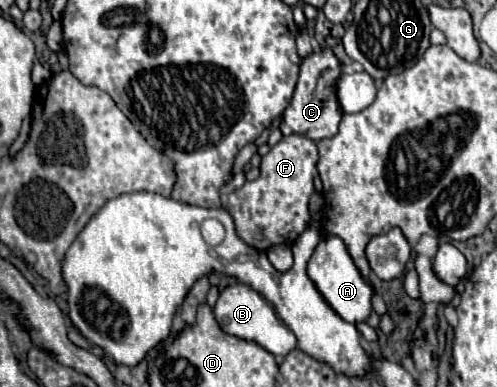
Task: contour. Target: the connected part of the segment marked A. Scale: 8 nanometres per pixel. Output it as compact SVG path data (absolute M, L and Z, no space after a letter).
M327 235L323 241L319 241L319 245L315 247L315 251L309 259L307 273L309 273L311 281L315 283L315 287L319 289L319 293L325 297L325 301L333 307L333 311L337 315L341 315L347 323L367 321L369 313L373 311L371 297L373 297L375 291L373 291L371 283L361 275L357 265L353 263L353 259L351 259L345 243L341 241L341 237Z

